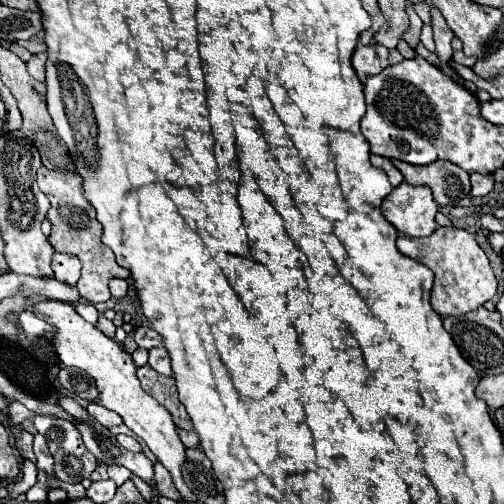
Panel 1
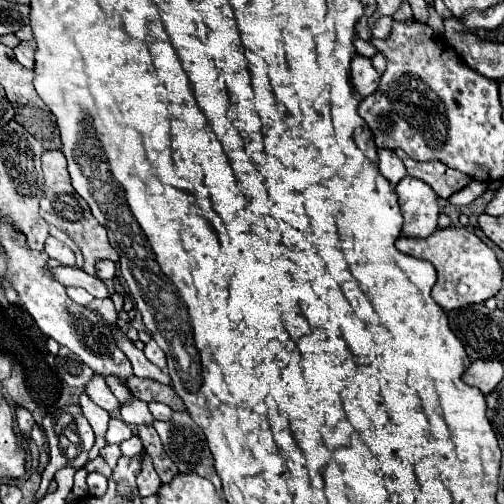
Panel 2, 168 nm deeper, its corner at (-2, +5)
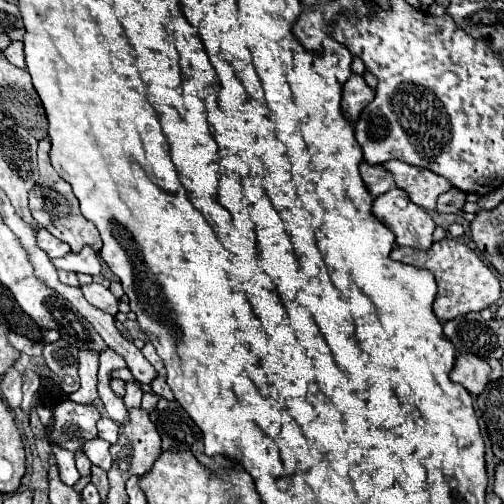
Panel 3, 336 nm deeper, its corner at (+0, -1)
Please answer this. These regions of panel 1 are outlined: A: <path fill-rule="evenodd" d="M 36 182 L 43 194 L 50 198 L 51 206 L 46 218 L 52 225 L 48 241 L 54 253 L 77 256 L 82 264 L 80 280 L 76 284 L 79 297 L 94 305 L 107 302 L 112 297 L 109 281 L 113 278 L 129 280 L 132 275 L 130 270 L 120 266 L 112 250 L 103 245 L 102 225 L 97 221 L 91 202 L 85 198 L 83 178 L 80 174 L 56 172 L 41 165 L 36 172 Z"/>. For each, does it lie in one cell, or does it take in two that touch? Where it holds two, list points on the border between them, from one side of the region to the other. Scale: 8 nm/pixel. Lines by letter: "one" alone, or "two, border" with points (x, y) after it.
A: one

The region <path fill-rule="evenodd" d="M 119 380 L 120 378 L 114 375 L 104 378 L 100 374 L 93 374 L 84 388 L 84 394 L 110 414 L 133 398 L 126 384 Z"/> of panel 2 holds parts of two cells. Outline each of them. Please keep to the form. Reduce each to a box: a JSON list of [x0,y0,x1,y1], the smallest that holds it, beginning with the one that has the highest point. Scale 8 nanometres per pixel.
[[84,374,122,414],[106,376,133,405]]

